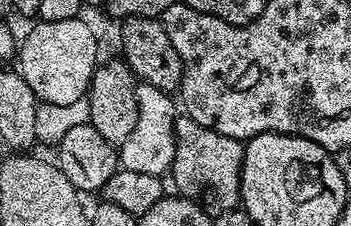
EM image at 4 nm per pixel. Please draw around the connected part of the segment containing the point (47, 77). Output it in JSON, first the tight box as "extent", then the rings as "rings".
{"extent":[18,18,98,106],"rings":[[[84,18],[66,22],[40,20],[18,44],[18,71],[26,78],[26,86],[34,90],[37,101],[54,106],[70,106],[88,95],[92,76],[98,67],[96,36]]]}

